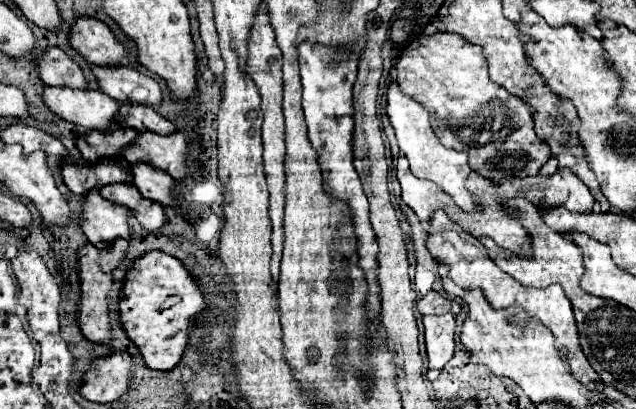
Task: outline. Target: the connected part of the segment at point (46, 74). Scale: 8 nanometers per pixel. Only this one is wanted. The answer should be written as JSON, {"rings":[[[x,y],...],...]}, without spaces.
{"rings":[[[51,47],[37,65],[39,77],[45,85],[67,87],[67,89],[89,89],[89,83],[79,67],[63,49]]]}

